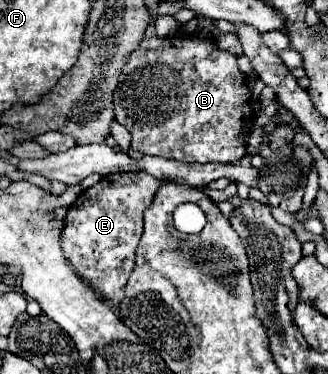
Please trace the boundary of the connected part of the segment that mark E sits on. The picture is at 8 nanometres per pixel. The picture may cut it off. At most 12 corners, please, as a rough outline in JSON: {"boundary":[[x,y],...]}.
{"boundary":[[111,173],[67,209],[61,249],[119,305],[159,181]]}

